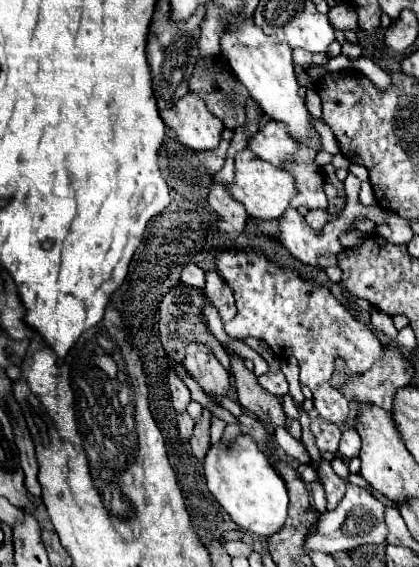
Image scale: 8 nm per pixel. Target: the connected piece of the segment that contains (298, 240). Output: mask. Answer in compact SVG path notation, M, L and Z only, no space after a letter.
M348 171L348 177L346 177L346 181L344 181L344 189L346 189L346 207L342 209L342 213L338 215L338 219L328 221L320 231L314 231L314 229L306 223L306 219L304 219L294 207L288 207L288 209L282 213L282 217L278 219L278 223L280 223L280 233L278 233L280 243L282 243L296 259L300 259L302 263L306 263L306 265L318 265L318 263L316 263L318 255L326 255L326 253L338 255L338 253L342 251L342 245L338 243L338 235L340 235L340 233L346 233L346 231L352 231L354 221L356 221L356 215L374 215L374 221L376 221L378 225L384 221L384 211L382 211L380 207L362 207L362 205L360 205L360 201L358 201L360 179L358 179L356 175L352 175L350 171Z

